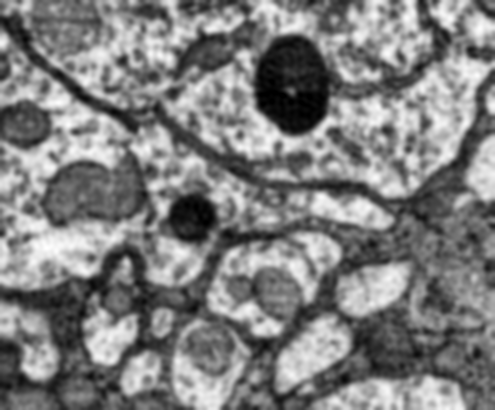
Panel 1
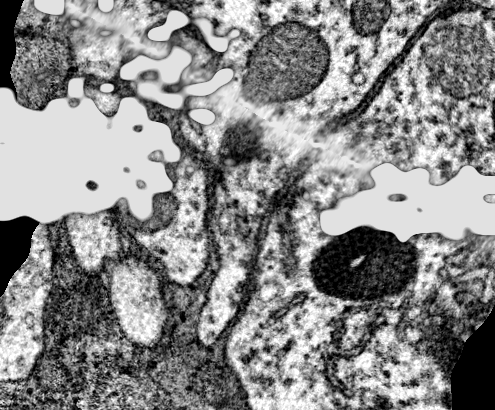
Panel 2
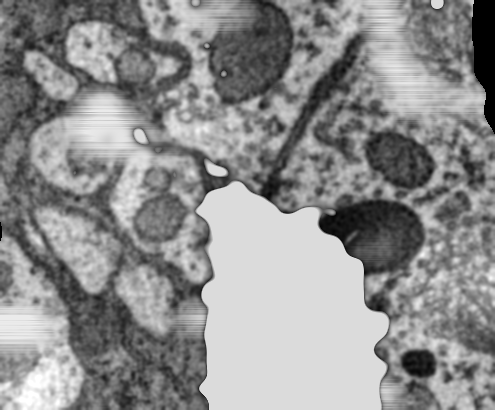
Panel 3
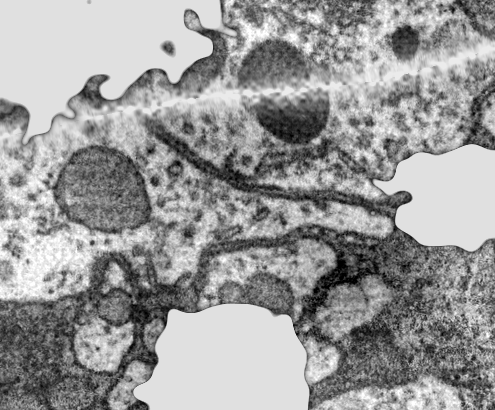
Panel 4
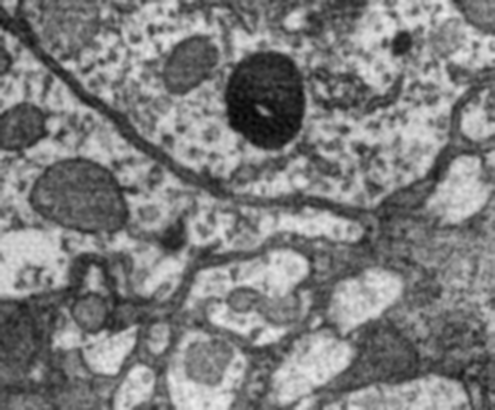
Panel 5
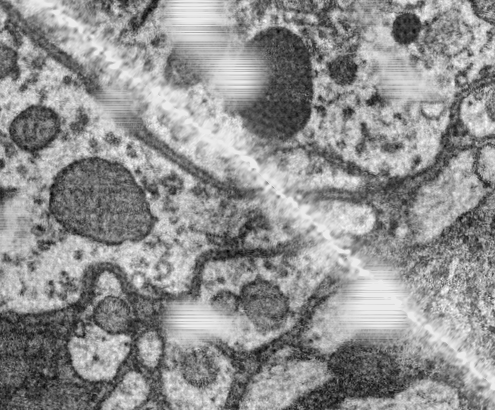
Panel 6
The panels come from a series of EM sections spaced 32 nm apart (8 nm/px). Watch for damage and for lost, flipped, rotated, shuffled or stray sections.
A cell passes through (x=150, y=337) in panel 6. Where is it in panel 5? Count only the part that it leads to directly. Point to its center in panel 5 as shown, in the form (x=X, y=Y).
(x=160, y=335)

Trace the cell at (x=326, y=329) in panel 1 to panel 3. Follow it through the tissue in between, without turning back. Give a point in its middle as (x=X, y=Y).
(x=93, y=255)

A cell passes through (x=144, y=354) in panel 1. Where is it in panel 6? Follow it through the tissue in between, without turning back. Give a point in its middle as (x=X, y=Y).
(x=134, y=390)

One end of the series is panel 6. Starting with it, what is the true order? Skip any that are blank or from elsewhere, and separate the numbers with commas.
6, 3, 4, 5, 2, 1

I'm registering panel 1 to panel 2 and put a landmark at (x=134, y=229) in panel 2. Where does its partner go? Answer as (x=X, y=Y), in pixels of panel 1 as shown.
(x=298, y=306)

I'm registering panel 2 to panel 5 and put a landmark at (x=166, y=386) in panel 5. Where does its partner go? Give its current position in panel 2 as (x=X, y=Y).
(x=93, y=87)

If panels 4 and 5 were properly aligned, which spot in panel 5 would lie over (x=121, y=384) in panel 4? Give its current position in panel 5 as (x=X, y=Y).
(x=122, y=387)

